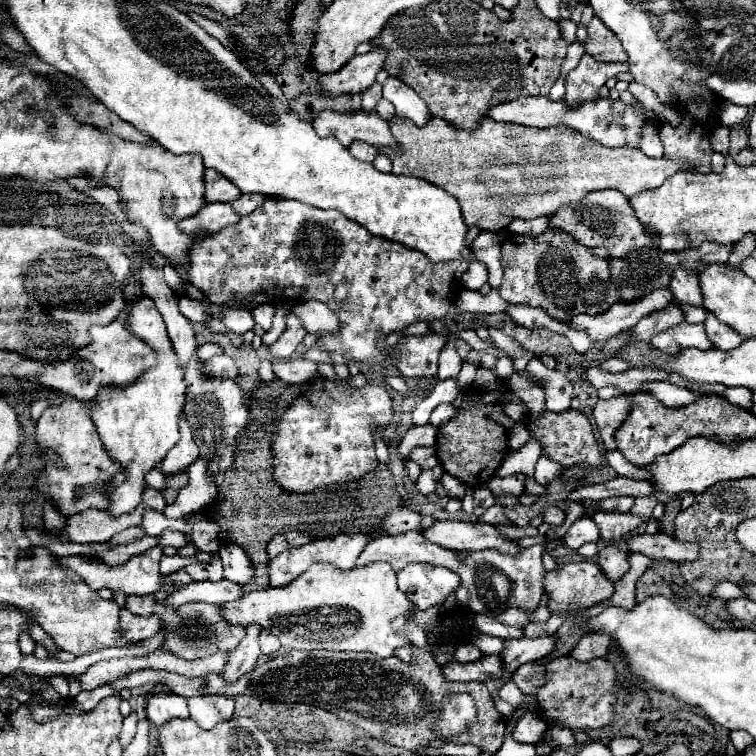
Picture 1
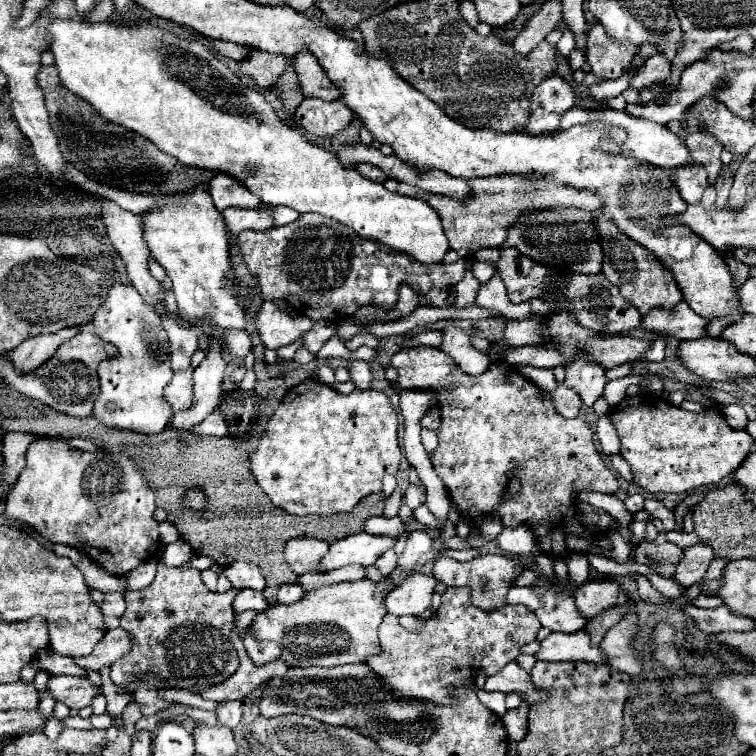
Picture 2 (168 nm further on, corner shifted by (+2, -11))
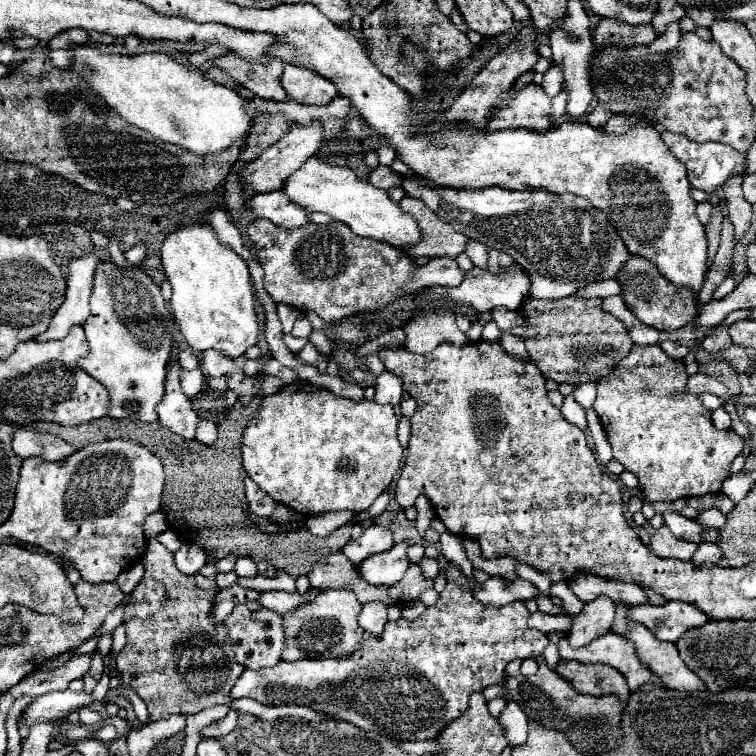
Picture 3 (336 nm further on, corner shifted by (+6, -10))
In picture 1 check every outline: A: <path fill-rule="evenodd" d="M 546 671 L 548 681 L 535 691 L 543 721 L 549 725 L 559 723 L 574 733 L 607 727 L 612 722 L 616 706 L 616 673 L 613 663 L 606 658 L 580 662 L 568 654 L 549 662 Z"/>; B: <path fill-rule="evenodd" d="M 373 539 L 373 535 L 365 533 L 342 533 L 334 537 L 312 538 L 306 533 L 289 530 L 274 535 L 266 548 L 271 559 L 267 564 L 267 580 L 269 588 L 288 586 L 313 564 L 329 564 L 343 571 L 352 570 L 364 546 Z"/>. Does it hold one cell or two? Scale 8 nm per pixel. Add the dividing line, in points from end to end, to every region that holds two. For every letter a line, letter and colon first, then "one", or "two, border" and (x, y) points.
A: one
B: two, border (312, 538), (298, 547), (288, 548), (271, 558)

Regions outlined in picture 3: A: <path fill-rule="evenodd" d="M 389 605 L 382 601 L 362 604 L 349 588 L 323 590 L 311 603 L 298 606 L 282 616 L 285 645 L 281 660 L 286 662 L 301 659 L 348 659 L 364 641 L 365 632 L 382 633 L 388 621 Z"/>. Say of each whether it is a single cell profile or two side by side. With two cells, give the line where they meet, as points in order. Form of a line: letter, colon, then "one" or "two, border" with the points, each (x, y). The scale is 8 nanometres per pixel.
A: two, border (363, 604), (357, 615), (357, 623), (365, 631)

